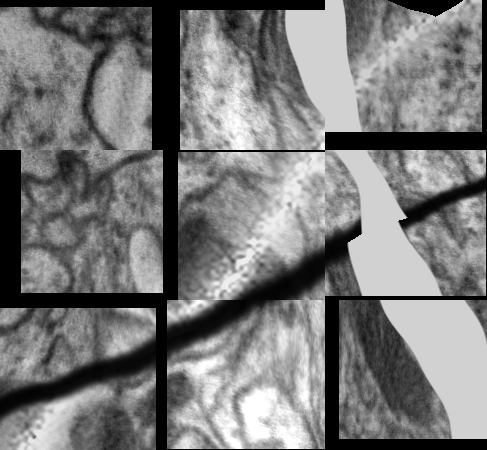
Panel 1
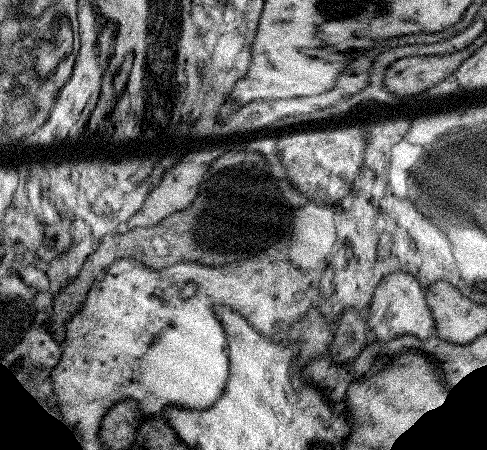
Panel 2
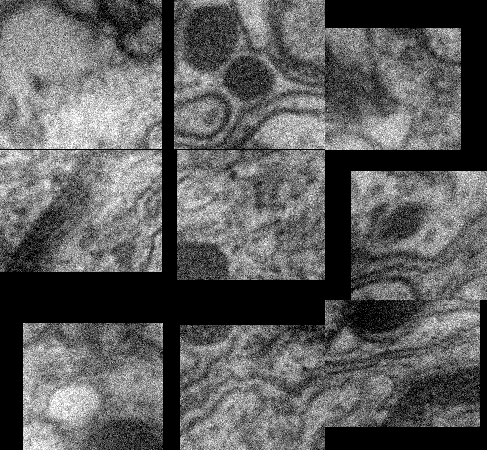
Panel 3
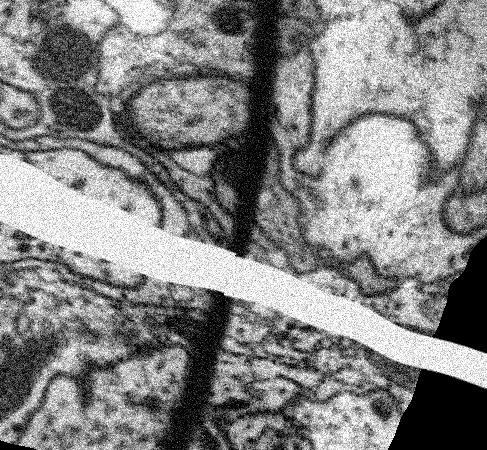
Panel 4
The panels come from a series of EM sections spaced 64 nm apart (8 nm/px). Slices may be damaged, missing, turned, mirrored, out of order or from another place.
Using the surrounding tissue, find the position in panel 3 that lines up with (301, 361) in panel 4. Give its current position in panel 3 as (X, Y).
(290, 220)

